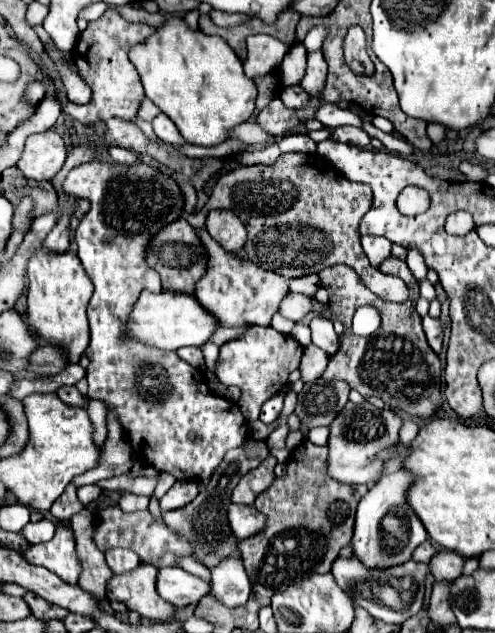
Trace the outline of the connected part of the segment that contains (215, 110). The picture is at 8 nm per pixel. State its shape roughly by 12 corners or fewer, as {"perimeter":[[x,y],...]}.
{"perimeter":[[172,16],[128,56],[190,144],[220,144],[258,90],[222,38]]}

